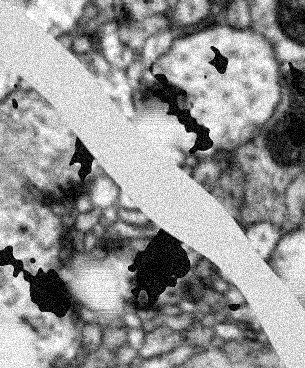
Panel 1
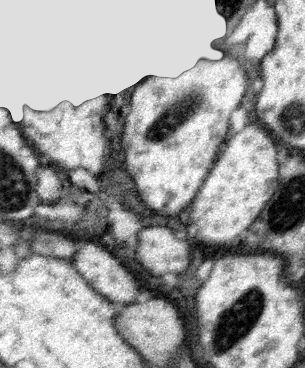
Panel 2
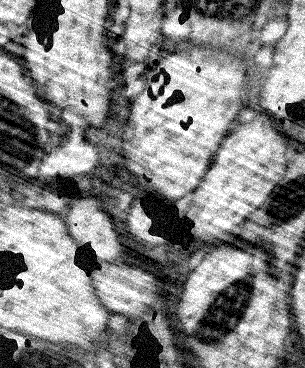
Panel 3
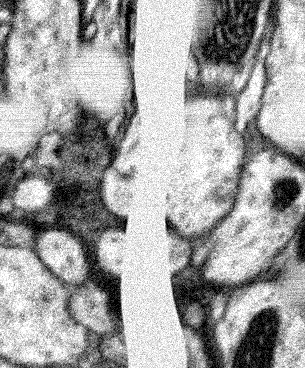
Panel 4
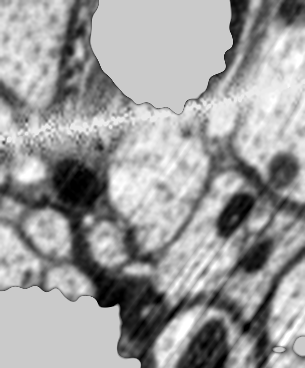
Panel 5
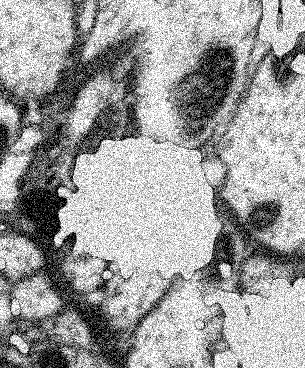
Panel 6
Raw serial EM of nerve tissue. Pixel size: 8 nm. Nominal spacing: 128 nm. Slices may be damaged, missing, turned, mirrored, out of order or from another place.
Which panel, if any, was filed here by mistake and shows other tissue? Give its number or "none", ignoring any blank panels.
1

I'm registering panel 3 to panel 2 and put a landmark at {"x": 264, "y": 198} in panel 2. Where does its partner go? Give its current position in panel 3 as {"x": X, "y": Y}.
{"x": 273, "y": 179}

